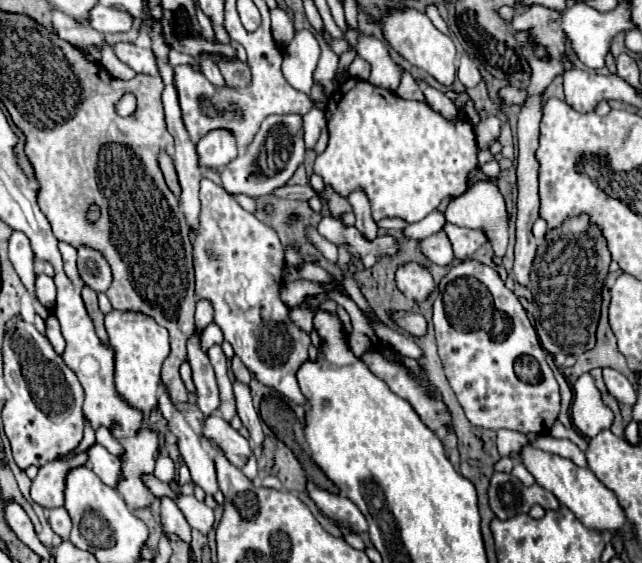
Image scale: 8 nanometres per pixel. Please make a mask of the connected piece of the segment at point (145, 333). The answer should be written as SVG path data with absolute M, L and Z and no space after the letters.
M112 310L106 314L106 332L110 336L110 348L114 350L114 386L118 396L132 408L140 410L144 424L150 412L156 408L156 390L160 382L160 366L170 354L168 330L158 326L152 318L140 312L120 312Z

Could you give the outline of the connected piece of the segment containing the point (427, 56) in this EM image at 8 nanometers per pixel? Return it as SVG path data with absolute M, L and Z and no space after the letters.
M408 8L404 12L400 10L392 10L386 14L384 24L382 24L382 32L384 38L388 40L388 44L404 58L408 60L412 66L422 68L424 72L428 72L432 78L436 78L442 86L452 86L454 78L456 78L456 66L454 66L454 58L456 58L456 46L454 42L442 34L426 14Z

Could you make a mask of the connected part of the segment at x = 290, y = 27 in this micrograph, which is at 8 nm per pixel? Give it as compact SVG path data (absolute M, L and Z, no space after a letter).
M276 8L272 12L272 34L274 34L276 44L280 44L282 48L286 48L290 44L290 40L294 38L294 34L296 34L292 18L280 8Z

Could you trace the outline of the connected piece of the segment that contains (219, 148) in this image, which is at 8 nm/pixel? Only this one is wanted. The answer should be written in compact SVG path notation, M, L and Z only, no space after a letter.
M208 132L196 144L198 166L204 170L220 170L228 160L236 158L236 140L230 132Z

